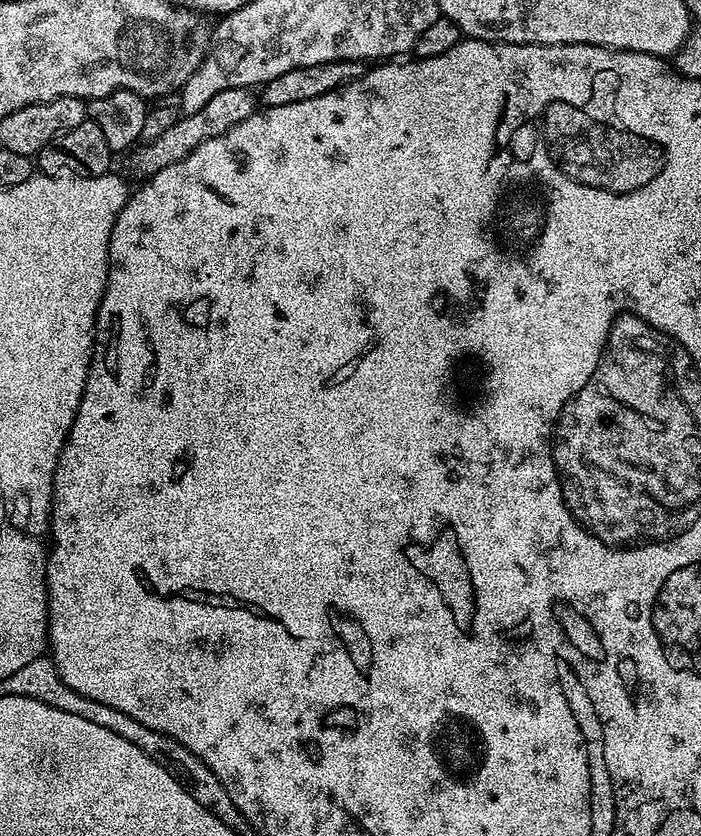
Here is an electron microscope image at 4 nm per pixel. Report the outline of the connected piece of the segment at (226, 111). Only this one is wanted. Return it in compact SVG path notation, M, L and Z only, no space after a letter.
M227 88L222 90L222 94L214 94L214 98L210 98L210 102L202 106L202 110L181 115L174 122L174 126L158 134L158 138L141 143L131 153L132 164L136 167L137 174L140 178L158 174L158 170L166 170L166 166L174 166L174 162L182 162L182 158L186 158L186 154L202 146L202 142L210 138L218 138L218 134L226 134L226 130L238 126L238 122L250 118L252 112L257 111L258 108L257 97L255 100L252 95L253 93L247 88Z

